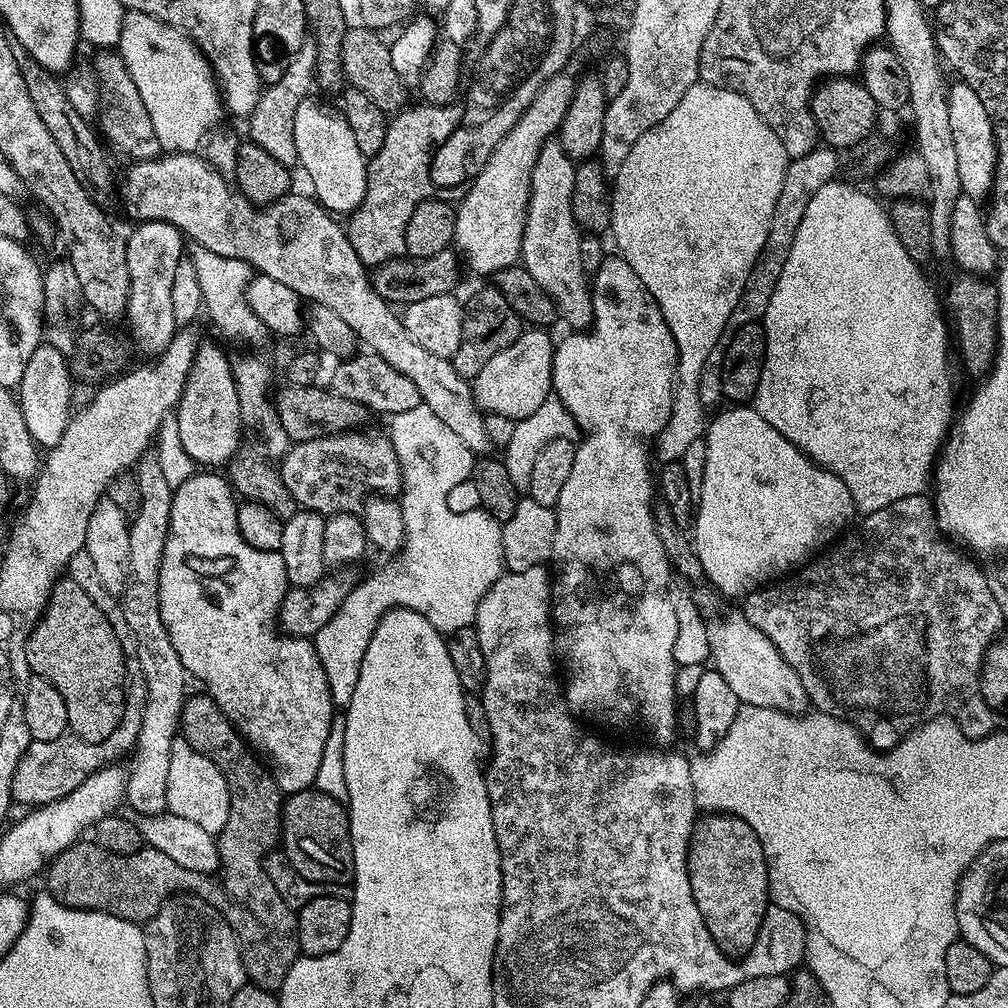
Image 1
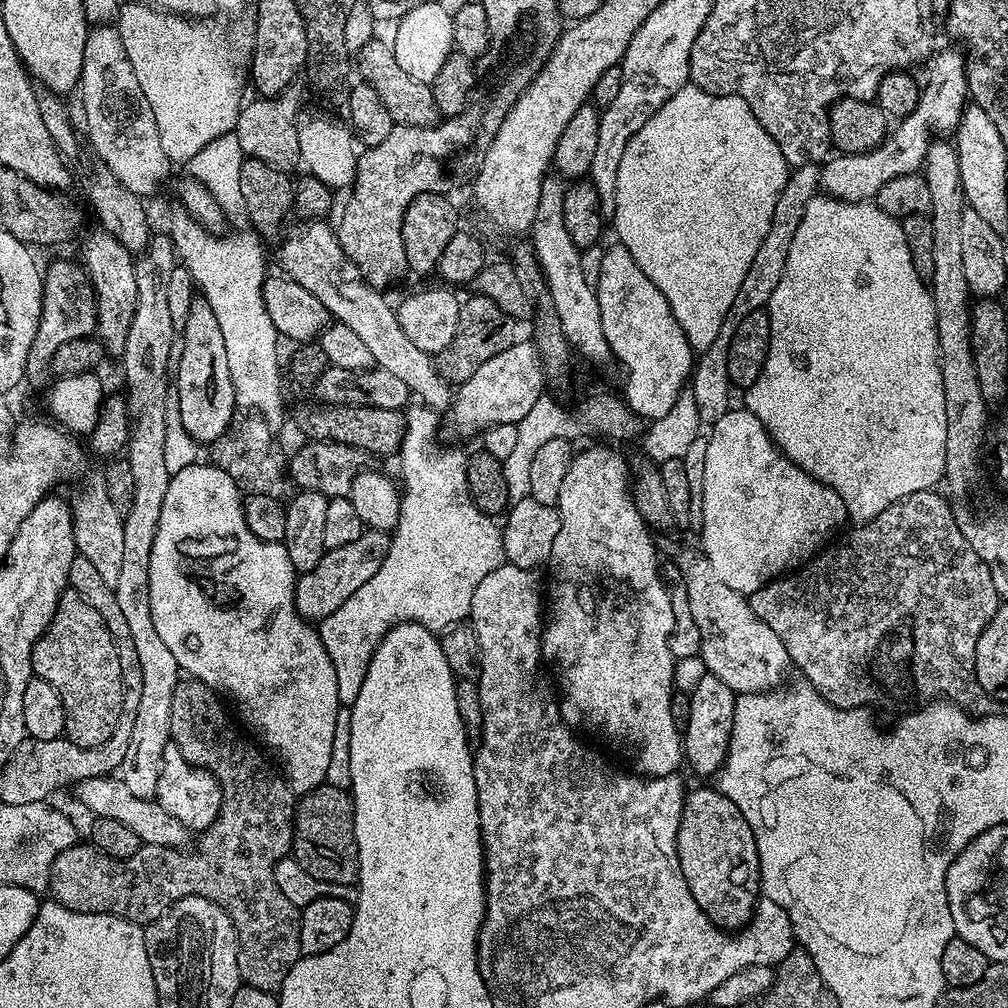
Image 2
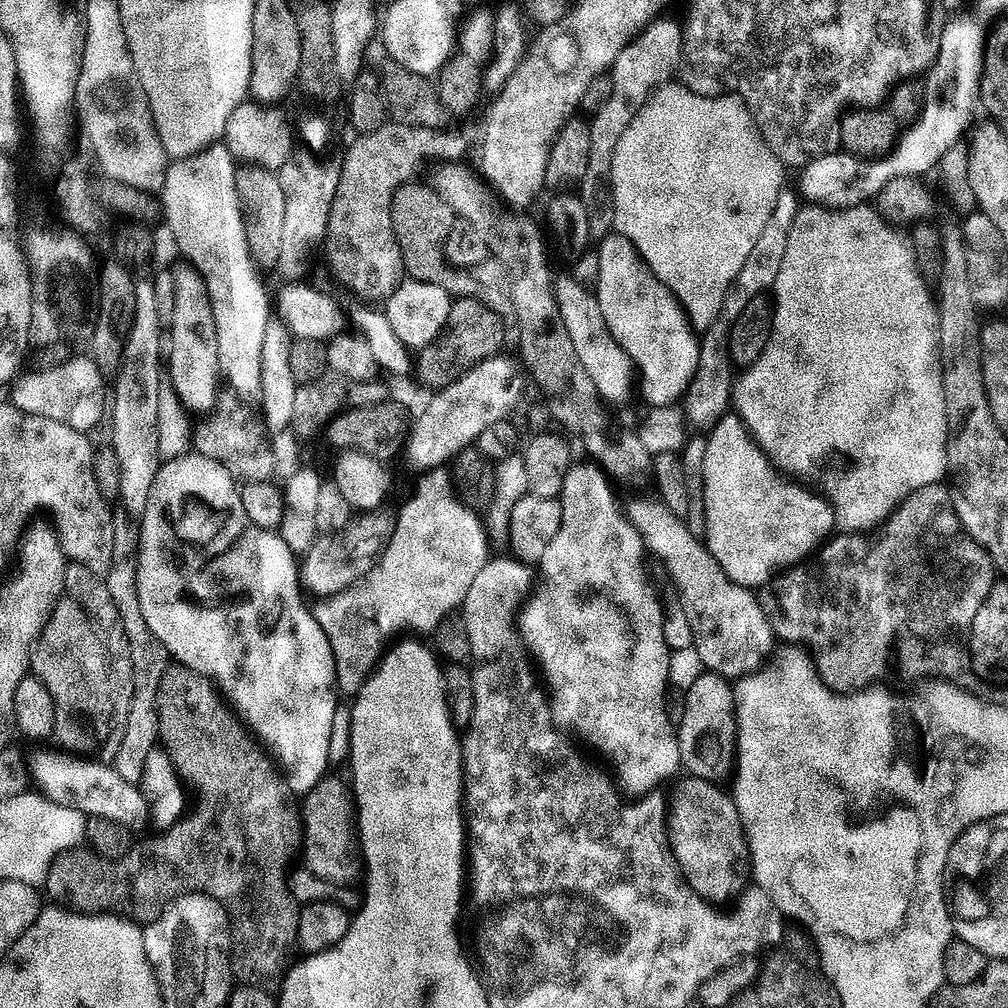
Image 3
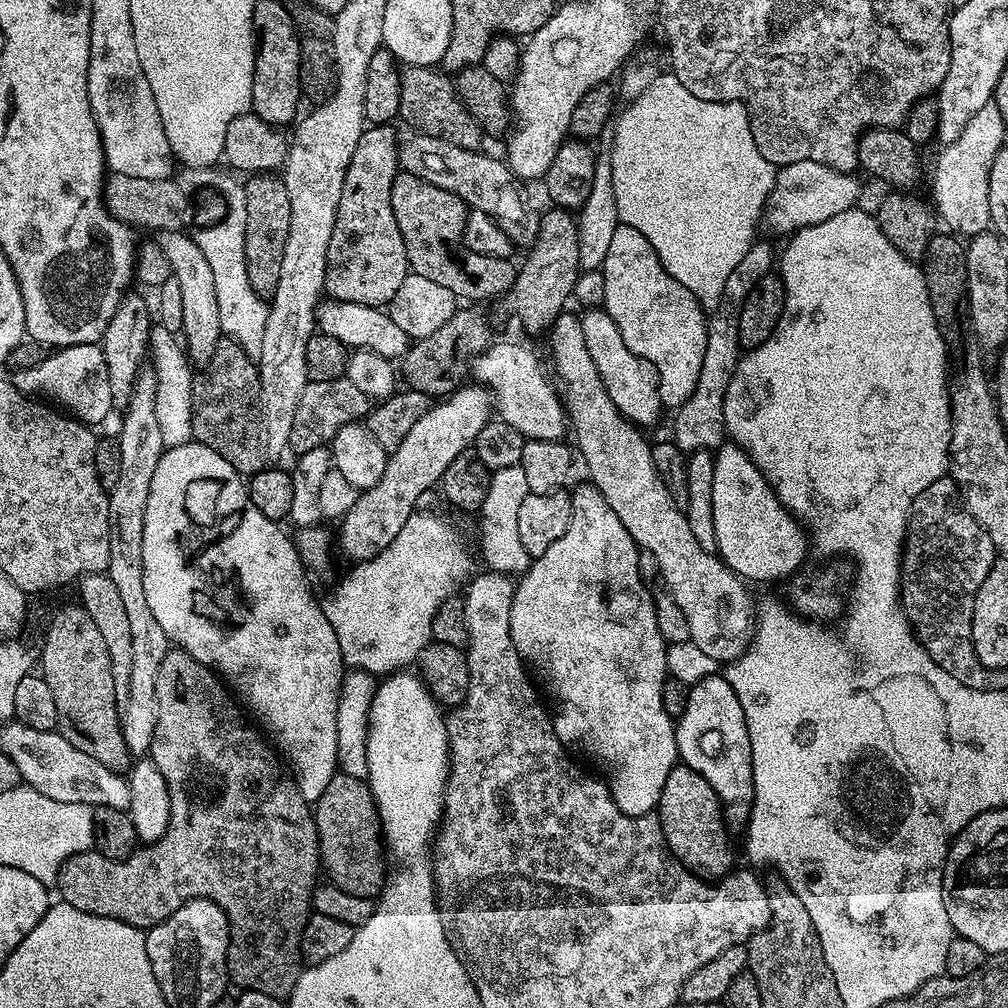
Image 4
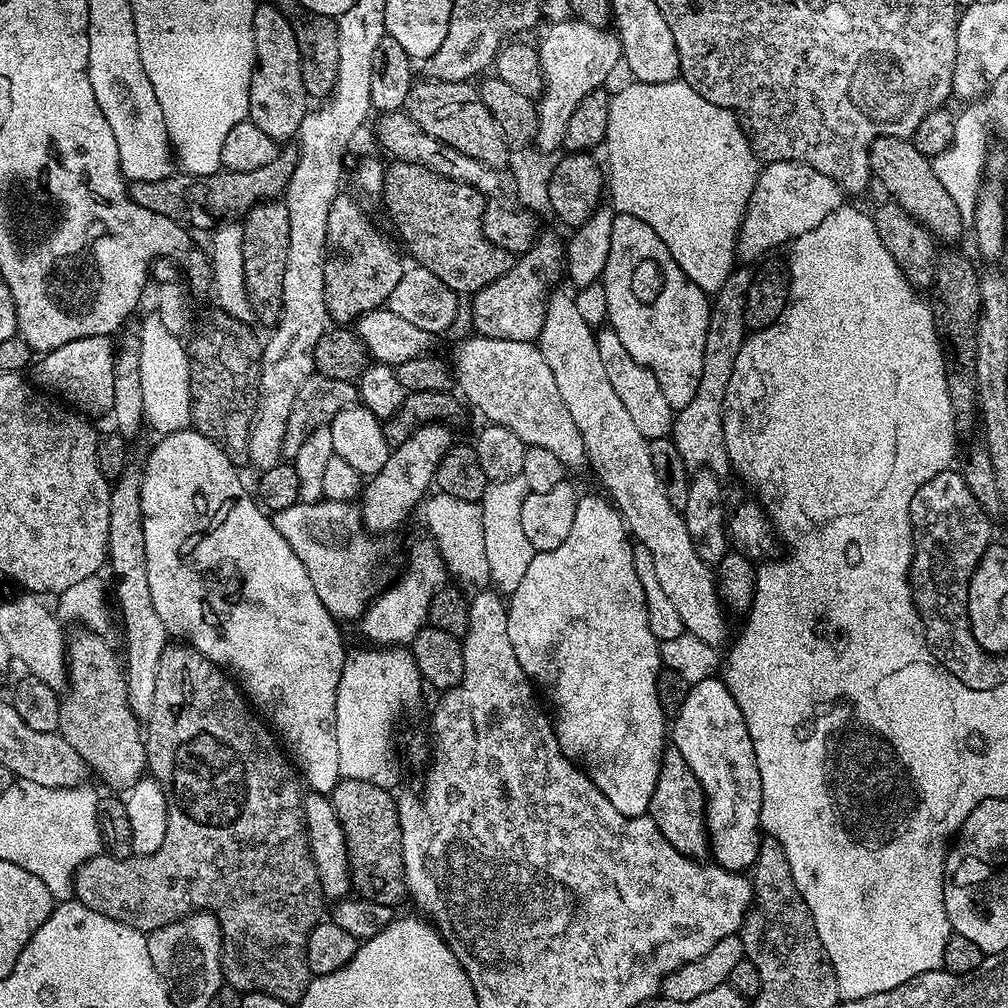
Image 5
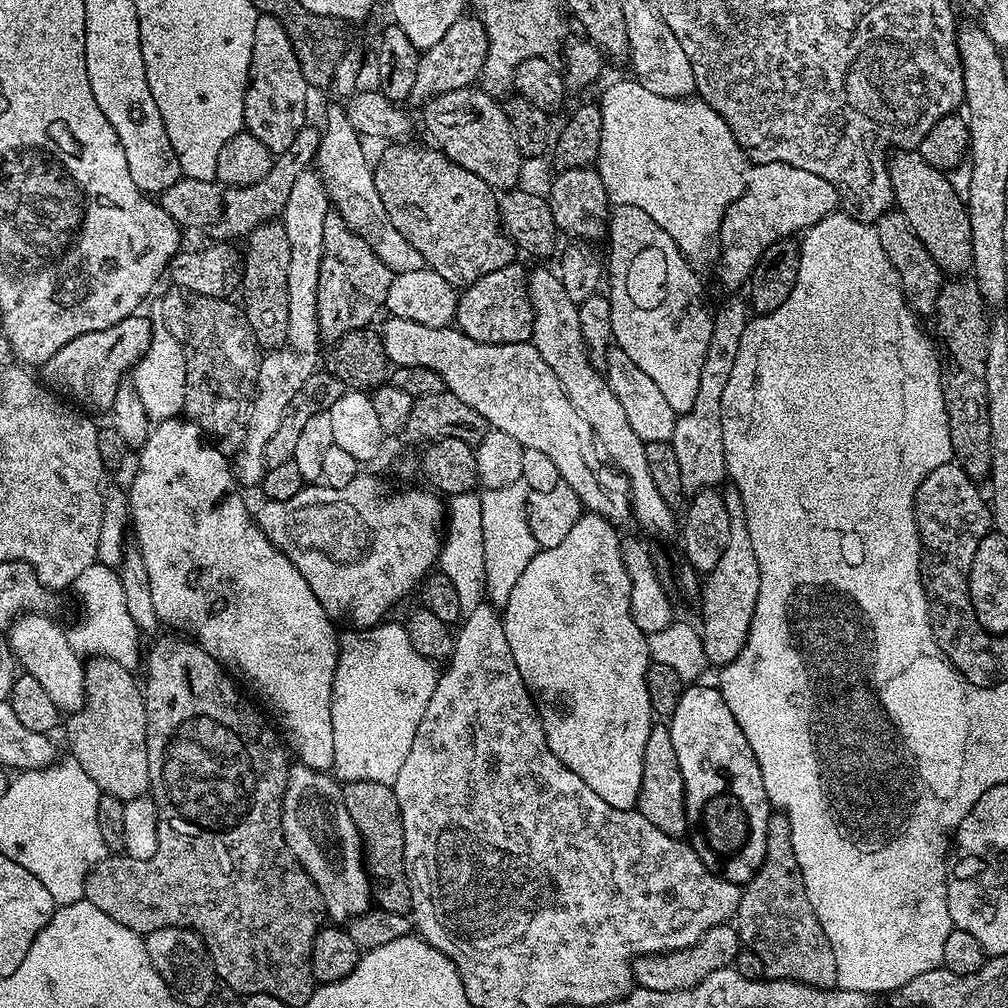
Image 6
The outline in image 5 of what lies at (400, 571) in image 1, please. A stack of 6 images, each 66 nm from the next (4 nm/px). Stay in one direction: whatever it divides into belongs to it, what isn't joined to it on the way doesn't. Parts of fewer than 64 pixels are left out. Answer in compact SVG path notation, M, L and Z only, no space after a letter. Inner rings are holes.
M423 539L409 550L408 569L401 574L400 581L390 585L384 593L381 591L360 617L358 627L361 634L368 639L365 641L376 646L408 646L420 633L420 629L428 624L430 598L445 583L446 569L435 543L431 539Z

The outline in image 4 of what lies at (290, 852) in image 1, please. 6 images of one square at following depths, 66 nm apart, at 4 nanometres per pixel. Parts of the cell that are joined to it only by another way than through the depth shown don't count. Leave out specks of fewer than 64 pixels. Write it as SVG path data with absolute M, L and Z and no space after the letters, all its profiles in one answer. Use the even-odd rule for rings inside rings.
M338 774L330 778L330 786L326 786L322 798L314 801L314 815L320 862L323 871L328 871L327 879L346 894L379 897L386 883L386 856L382 851L382 828L367 783L358 776Z

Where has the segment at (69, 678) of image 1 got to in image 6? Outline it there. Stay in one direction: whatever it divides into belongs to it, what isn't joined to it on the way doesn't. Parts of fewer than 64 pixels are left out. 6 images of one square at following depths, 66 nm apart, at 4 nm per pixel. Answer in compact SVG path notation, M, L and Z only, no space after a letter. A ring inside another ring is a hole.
M97 656L89 659L84 665L84 705L80 711L73 712L67 717L68 720L68 748L71 759L78 762L78 766L82 766L82 770L86 770L86 774L90 774L90 778L94 778L94 782L100 787L101 793L105 796L113 796L119 800L136 800L139 796L145 795L149 791L150 785L150 766L148 765L148 719L146 718L146 710L144 709L144 694L141 685L136 684L133 669L122 666L118 662L114 662L105 656Z

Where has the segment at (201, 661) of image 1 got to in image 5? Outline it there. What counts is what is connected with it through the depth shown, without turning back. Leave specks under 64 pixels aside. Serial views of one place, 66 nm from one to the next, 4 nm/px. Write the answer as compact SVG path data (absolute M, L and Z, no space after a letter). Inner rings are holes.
M189 426L168 435L161 435L153 446L144 468L140 472L140 501L146 534L146 574L150 578L150 598L154 598L154 610L173 637L197 648L210 662L234 674L234 680L245 697L254 705L255 711L274 729L279 743L286 749L291 763L298 769L303 783L308 784L313 793L331 794L334 786L342 779L338 770L338 734L336 733L336 695L338 678L342 678L342 666L346 655L341 625L322 606L322 598L314 591L314 582L302 566L302 558L290 550L290 542L278 534L273 517L258 503L257 497L244 489L240 481L237 465L232 464L219 444Z

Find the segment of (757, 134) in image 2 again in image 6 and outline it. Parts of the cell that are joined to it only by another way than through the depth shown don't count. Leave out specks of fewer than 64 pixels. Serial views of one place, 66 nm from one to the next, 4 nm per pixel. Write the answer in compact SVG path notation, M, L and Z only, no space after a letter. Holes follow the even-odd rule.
M634 78L627 79L610 85L598 98L602 116L598 171L602 178L602 186L606 186L606 194L613 205L625 204L626 206L638 206L638 210L646 210L646 214L650 214L650 218L654 218L654 222L658 222L658 226L662 226L662 230L666 230L666 234L670 234L670 238L674 238L674 242L680 252L689 258L695 258L695 256L702 255L711 244L713 247L714 241L720 233L720 223L724 217L724 211L744 192L744 181L746 179L746 157L744 151L738 146L730 126L726 126L724 119L705 100L699 98L675 100L662 94L653 94L651 90L646 90L646 86L642 86Z

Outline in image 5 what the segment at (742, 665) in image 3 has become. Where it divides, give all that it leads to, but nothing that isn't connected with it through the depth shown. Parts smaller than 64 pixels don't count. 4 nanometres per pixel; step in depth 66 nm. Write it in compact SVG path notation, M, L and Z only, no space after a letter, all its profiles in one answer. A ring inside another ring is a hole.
M560 292L548 301L548 313L542 322L542 334L538 347L546 366L554 373L554 383L558 386L558 394L562 394L562 402L566 402L566 410L570 410L570 418L574 418L574 426L582 434L582 442L586 446L587 463L592 464L600 484L605 488L607 499L616 505L620 516L636 544L646 546L650 550L650 558L654 558L654 570L658 573L658 582L662 591L670 598L670 602L682 617L684 630L694 638L702 638L707 644L723 645L728 636L728 616L726 605L718 591L718 580L713 569L706 561L698 558L698 550L694 550L694 542L690 538L690 530L686 530L684 513L681 509L670 506L670 498L666 498L666 490L662 490L662 482L658 482L658 474L654 474L654 462L650 462L650 446L646 437L638 430L638 426L630 419L626 406L618 399L618 394L611 384L606 369L602 366L602 357L598 354L596 332L593 325L588 324L578 311L575 295Z

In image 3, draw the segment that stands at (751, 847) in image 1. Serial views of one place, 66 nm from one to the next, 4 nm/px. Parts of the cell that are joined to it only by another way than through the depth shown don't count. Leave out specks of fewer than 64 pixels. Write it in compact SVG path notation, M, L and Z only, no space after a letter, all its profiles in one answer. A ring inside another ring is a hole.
M681 775L672 786L672 797L669 795L666 800L668 845L680 872L685 882L709 904L727 905L750 884L748 839L744 837L736 801L720 789L723 787L719 783L700 776Z

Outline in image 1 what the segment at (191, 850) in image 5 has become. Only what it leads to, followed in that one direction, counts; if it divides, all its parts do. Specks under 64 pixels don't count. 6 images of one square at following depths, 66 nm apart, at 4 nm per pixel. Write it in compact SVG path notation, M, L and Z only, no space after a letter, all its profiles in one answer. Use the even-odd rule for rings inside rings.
M189 695L185 699L179 731L182 739L190 742L198 754L210 758L210 762L222 770L230 790L230 818L226 818L226 826L218 837L220 881L178 866L174 858L162 854L162 850L145 846L134 854L123 856L95 842L77 842L58 853L47 865L46 891L67 908L105 912L139 925L148 921L175 892L198 896L213 904L236 931L245 977L259 988L279 993L282 982L286 982L286 974L290 974L290 966L294 966L301 955L297 913L282 902L282 894L274 890L274 882L270 882L263 866L268 853L277 847L282 836L280 787L271 771L259 764L257 753L211 696Z

